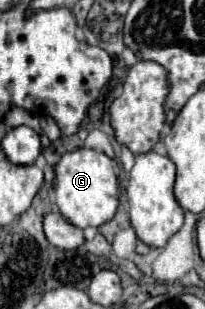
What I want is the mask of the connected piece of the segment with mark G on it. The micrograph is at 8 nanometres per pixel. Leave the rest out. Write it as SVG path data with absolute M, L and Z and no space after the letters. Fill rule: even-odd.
M77 148L73 152L65 152L55 166L55 198L61 214L79 228L101 226L109 222L119 206L113 160L103 152L91 148Z

